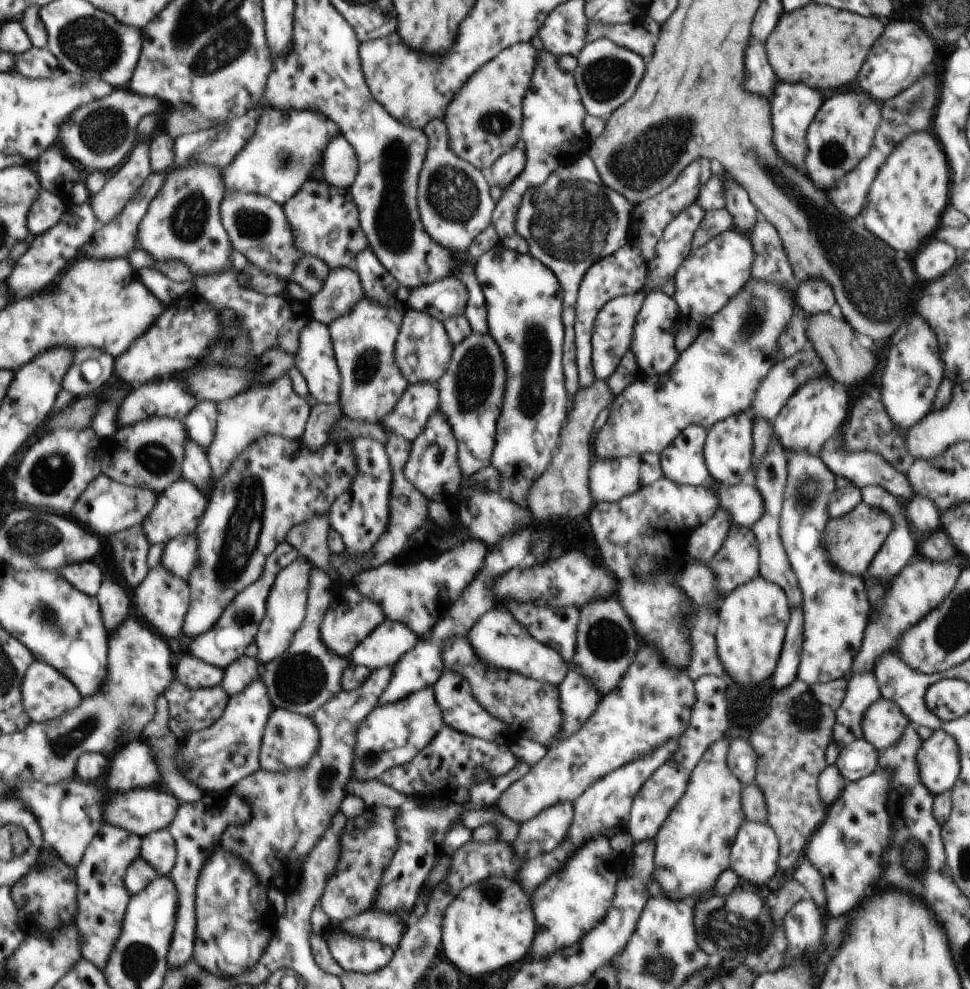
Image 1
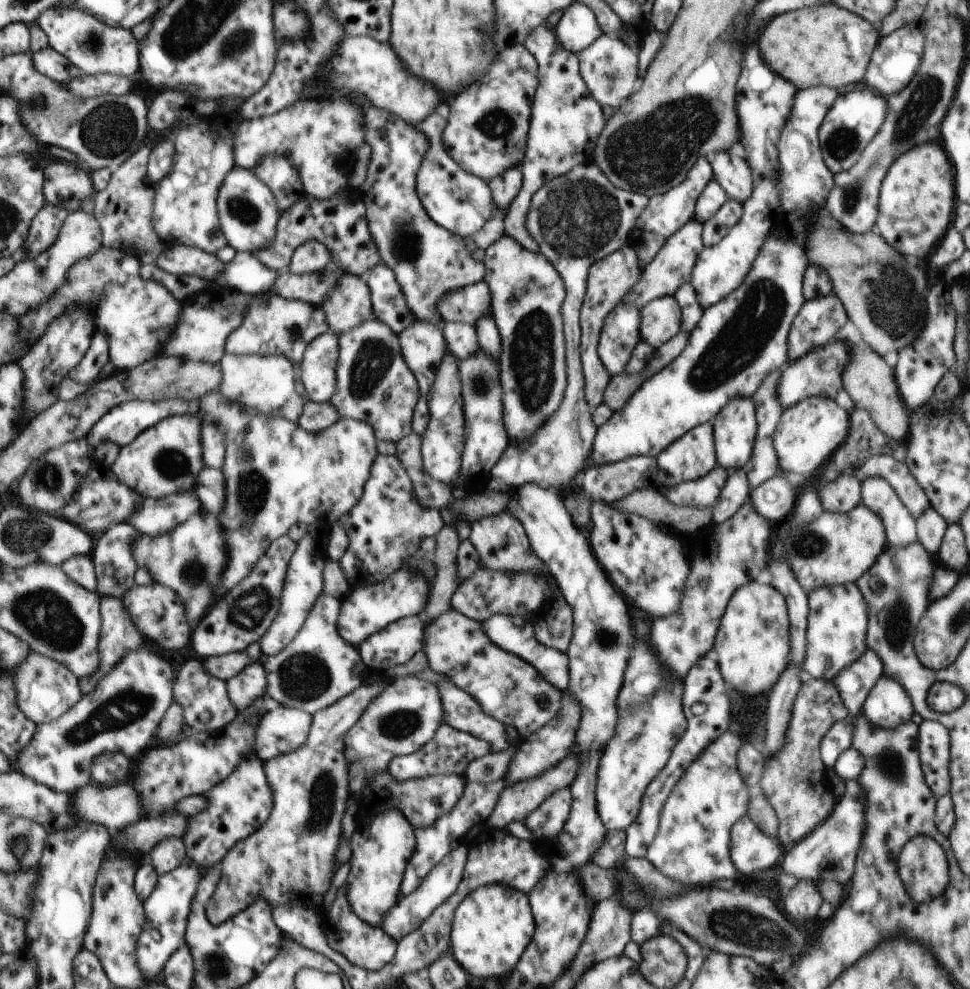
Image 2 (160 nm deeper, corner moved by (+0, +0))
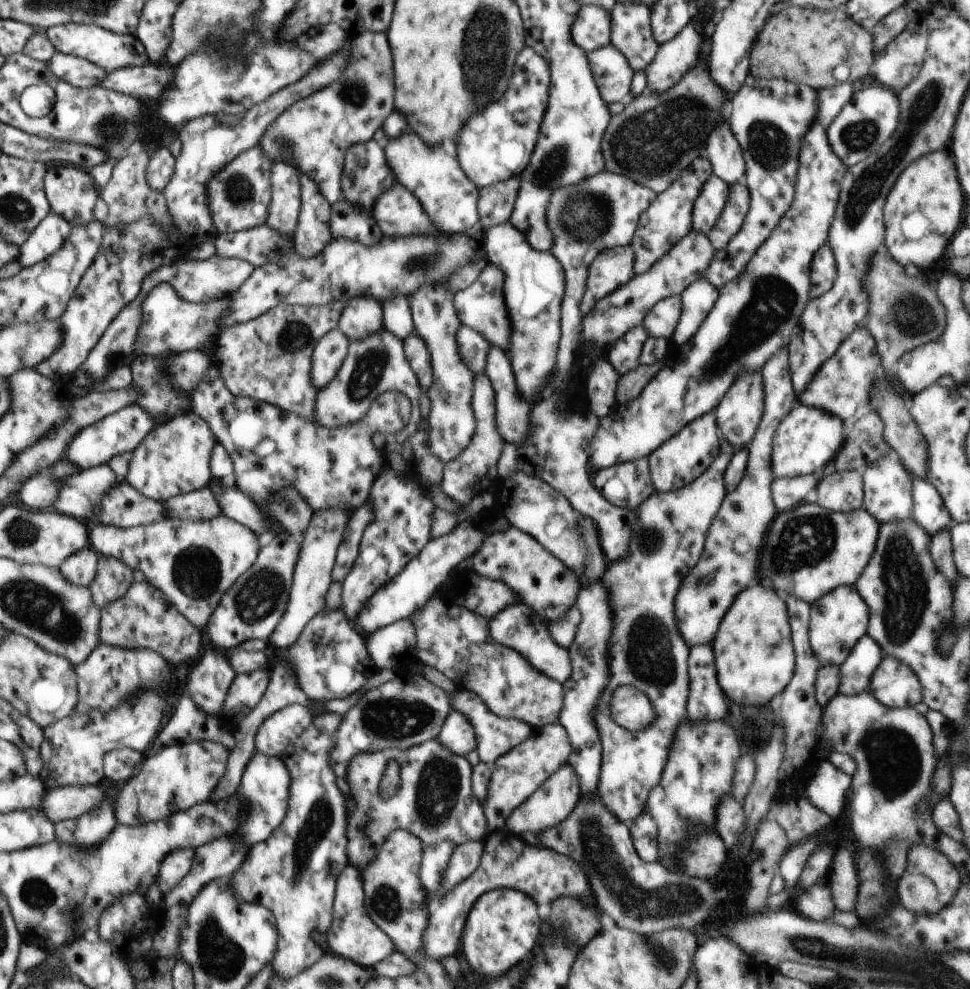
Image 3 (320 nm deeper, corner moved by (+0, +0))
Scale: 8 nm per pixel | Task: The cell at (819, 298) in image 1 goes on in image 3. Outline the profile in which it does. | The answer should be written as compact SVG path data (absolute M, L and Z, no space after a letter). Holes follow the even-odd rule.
M823 244L824 248L814 254L812 260L812 288L810 288L810 299L814 296L822 296L833 285L836 276L836 260L828 244Z

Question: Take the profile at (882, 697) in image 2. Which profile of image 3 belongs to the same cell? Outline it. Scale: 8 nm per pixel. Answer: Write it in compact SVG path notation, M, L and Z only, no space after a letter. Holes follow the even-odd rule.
M884 655L874 670L868 690L891 709L914 707L923 700L920 679L907 664L890 655Z

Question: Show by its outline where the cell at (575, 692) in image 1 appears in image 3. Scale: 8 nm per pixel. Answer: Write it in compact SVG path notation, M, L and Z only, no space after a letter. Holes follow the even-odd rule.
M556 722L533 731L524 742L498 757L491 766L488 794L483 802L488 832L504 829L510 813L532 796L540 784L566 763L571 752L572 747L566 729L562 723Z

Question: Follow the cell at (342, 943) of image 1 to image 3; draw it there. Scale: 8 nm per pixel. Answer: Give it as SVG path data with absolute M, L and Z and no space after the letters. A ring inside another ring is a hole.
M350 863L342 869L336 881L332 924L325 942L330 952L366 968L374 968L375 964L395 951L394 941L368 916L361 870Z

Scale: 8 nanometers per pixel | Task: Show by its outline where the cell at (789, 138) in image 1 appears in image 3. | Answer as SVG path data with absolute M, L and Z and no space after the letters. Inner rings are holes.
M852 82L818 92L819 113L799 148L795 195L790 210L772 232L770 240L752 256L746 270L734 282L720 288L718 302L693 338L680 348L669 344L664 366L640 396L629 403L614 403L609 414L599 418L600 424L587 446L591 472L595 474L596 470L626 460L646 460L689 422L715 410L742 371L760 370L766 360L788 346L790 332L810 300L810 262L814 252L828 238L841 180L847 171L842 159L831 149L827 130L854 93Z

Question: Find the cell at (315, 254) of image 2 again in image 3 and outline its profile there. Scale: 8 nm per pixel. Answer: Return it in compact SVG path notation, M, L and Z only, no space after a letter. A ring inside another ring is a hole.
M293 166L297 170L297 175L299 176L299 183L301 184L301 209L299 212L299 221L296 227L296 230L292 236L293 239L293 249L298 252L298 254L301 254L302 256L305 257L311 257L311 256L316 256L319 252L322 252L322 249L326 246L327 242L330 242L330 239L333 237L331 235L331 230L330 230L330 223L329 220L331 219L331 204L324 198L324 195L319 191L318 185L315 183L315 180L312 180L309 178L308 175L305 175L304 173L301 173L298 171L298 168L296 166Z

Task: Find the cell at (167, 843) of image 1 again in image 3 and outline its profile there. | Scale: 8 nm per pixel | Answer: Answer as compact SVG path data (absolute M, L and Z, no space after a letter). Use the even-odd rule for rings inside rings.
M178 849L166 855L166 858L161 862L156 880L163 898L189 874L195 861L196 852L194 849Z

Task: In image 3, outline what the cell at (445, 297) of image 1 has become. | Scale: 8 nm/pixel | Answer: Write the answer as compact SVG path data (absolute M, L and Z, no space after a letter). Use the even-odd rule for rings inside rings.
M488 262L478 275L478 278L454 295L454 308L462 325L479 332L492 347L508 352L511 343L511 320L504 298L504 273Z

